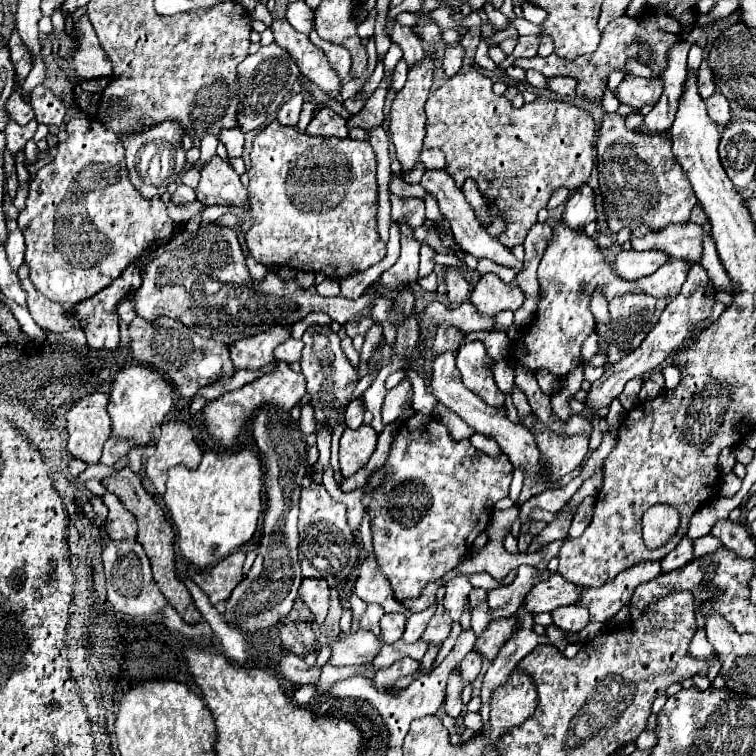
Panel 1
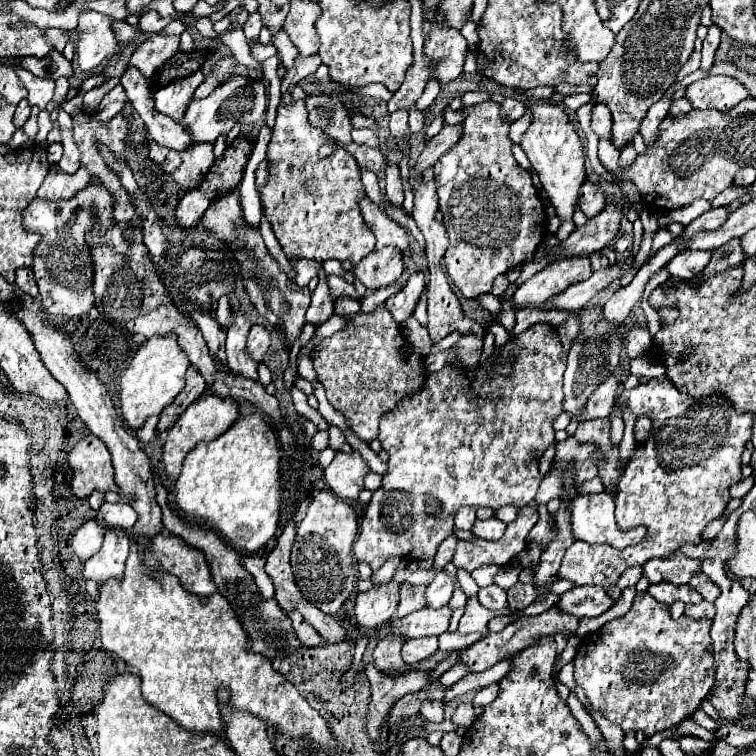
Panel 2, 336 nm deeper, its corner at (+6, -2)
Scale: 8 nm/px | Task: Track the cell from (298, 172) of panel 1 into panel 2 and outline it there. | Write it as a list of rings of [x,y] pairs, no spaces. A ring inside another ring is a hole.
[[[293,100],[289,104],[279,104],[277,108],[277,122],[275,130],[271,134],[271,142],[267,148],[269,158],[269,180],[261,190],[261,204],[267,220],[273,226],[273,232],[291,260],[307,258],[315,262],[325,262],[329,258],[333,260],[349,260],[351,264],[357,264],[361,258],[365,258],[369,252],[375,250],[375,238],[369,226],[365,224],[361,210],[357,206],[357,200],[365,196],[365,188],[359,178],[359,166],[351,158],[351,154],[339,146],[337,152],[331,158],[321,160],[319,158],[319,146],[323,144],[335,144],[333,140],[325,138],[325,134],[317,128],[313,128],[307,120],[307,108],[303,100]]]

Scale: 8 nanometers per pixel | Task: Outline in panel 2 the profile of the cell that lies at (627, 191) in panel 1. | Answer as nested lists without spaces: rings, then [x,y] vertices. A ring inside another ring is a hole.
[[[597,102],[593,106],[593,114],[591,114],[591,128],[595,134],[599,134],[599,138],[607,138],[611,136],[611,126],[613,126],[613,118],[609,108],[603,102]]]

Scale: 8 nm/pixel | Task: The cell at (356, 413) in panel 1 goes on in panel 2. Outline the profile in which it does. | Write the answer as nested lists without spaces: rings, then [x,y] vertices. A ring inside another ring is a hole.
[[[331,426],[329,428],[329,446],[337,452],[351,452],[351,446],[347,444],[343,432],[337,428],[337,426]]]

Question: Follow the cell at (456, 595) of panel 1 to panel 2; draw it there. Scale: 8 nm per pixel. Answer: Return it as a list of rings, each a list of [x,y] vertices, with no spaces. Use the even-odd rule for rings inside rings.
[[[533,506],[519,508],[517,518],[511,524],[507,524],[507,530],[499,540],[483,540],[483,538],[459,540],[455,548],[453,564],[457,568],[465,568],[467,572],[473,572],[475,568],[485,564],[505,566],[513,562],[513,558],[517,558],[517,554],[525,550],[527,534],[537,524],[537,520],[539,520],[537,508]]]

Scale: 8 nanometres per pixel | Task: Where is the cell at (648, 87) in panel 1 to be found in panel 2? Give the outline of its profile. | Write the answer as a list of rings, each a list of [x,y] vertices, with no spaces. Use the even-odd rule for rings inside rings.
[[[709,76],[689,84],[687,98],[697,110],[729,112],[739,102],[749,98],[749,90],[729,76]]]

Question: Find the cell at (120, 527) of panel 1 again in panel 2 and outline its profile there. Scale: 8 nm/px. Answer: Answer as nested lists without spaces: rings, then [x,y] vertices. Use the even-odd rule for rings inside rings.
[[[97,520],[85,522],[85,524],[71,536],[73,552],[79,556],[81,562],[87,562],[93,554],[97,554],[97,550],[99,550],[101,544],[103,544],[103,536],[105,536],[105,526],[101,526]]]

